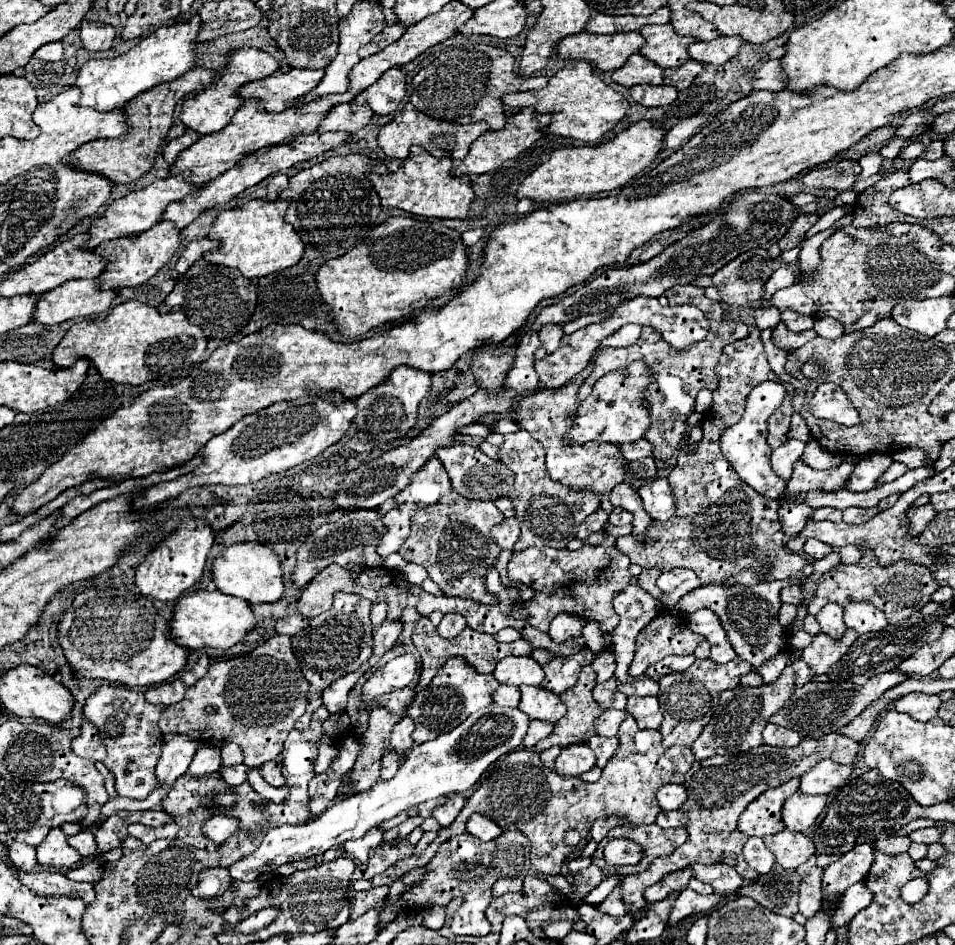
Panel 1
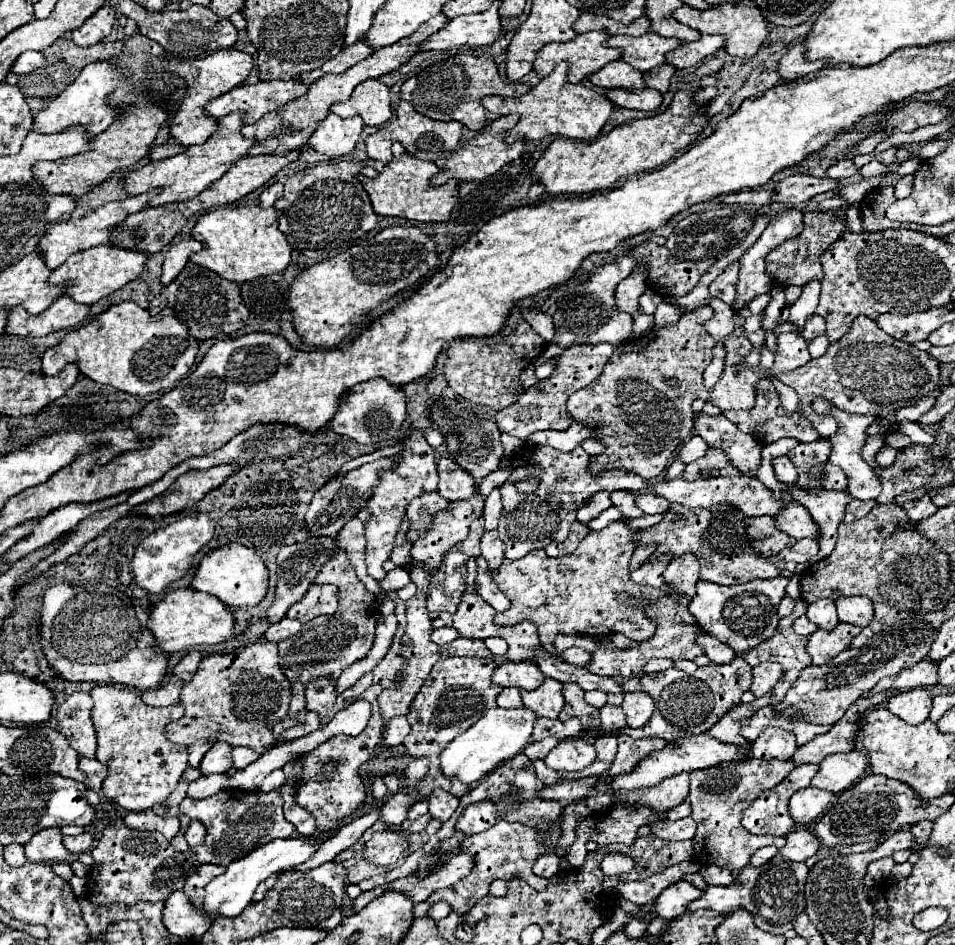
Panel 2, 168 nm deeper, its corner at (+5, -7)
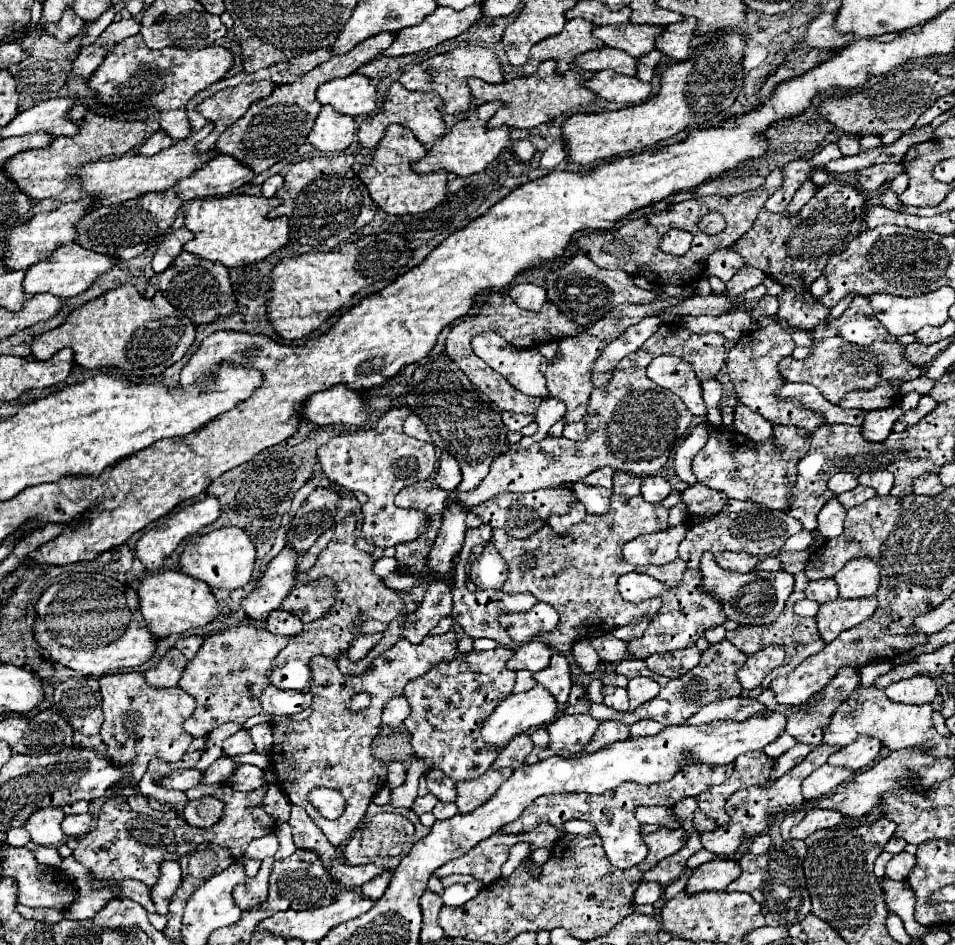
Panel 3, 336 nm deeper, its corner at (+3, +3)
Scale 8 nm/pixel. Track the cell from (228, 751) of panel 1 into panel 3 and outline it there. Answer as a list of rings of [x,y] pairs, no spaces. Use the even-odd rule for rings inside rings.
[[[262,723],[262,725],[254,725],[250,729],[252,741],[256,745],[256,753],[268,753],[272,747],[272,725]]]

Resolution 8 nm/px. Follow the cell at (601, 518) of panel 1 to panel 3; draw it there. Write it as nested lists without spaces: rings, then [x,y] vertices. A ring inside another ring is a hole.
[[[600,467],[596,471],[592,471],[592,475],[586,475],[586,479],[582,483],[586,485],[602,485],[602,487],[612,487],[612,467]]]

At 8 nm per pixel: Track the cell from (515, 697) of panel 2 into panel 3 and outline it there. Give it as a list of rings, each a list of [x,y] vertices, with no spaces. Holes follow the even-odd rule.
[[[518,671],[518,677],[516,677],[516,685],[514,685],[514,693],[522,693],[522,691],[528,691],[532,685],[536,685],[536,681],[532,679],[532,673],[530,673],[530,671]]]

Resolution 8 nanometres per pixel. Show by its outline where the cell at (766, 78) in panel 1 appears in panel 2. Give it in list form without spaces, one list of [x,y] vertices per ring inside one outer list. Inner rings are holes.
[[[792,45],[792,49],[780,59],[778,63],[778,75],[782,77],[782,81],[796,81],[800,77],[806,77],[808,73],[814,73],[818,69],[822,69],[822,61],[818,63],[806,63],[804,61],[804,45]]]

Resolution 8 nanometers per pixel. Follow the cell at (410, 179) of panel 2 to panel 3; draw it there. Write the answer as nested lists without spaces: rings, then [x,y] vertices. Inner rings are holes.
[[[400,125],[386,127],[386,133],[382,141],[376,145],[372,163],[370,165],[354,165],[352,171],[362,179],[366,189],[370,191],[370,197],[374,203],[392,215],[404,215],[404,213],[424,213],[434,209],[446,195],[446,173],[414,173],[412,161],[420,159],[426,153],[426,149],[418,143],[418,139]]]

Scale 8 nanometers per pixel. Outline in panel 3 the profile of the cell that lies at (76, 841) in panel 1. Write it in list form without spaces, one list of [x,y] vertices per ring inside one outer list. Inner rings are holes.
[[[82,813],[82,815],[66,815],[62,821],[62,831],[68,837],[80,837],[84,833],[88,833],[92,827],[92,815],[90,813]]]

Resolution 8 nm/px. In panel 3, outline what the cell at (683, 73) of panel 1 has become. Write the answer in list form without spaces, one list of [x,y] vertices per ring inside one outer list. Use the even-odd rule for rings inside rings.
[[[654,49],[652,53],[642,55],[640,59],[636,59],[636,77],[640,81],[648,83],[654,77],[654,71],[656,71],[656,65],[658,65],[660,57],[662,57],[662,53],[658,49]]]

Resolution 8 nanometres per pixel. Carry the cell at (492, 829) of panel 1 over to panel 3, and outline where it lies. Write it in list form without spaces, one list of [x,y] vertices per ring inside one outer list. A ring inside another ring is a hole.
[[[490,769],[480,779],[474,779],[468,783],[458,783],[456,785],[458,811],[468,813],[468,811],[474,811],[476,807],[480,807],[482,803],[486,803],[512,773],[514,773],[512,769],[502,769],[502,771]]]

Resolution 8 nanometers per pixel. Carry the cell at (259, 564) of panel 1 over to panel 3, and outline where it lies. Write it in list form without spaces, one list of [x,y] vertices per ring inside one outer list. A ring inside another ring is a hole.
[[[222,527],[204,535],[194,535],[180,555],[180,569],[184,573],[196,577],[198,581],[204,581],[210,587],[222,587],[228,591],[240,589],[250,581],[254,563],[256,549],[240,527]]]

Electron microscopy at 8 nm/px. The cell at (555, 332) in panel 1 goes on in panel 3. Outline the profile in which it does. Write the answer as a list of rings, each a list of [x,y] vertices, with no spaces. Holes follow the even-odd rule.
[[[520,283],[510,287],[508,295],[516,301],[516,305],[524,309],[540,309],[546,303],[546,289],[532,285],[532,283]]]

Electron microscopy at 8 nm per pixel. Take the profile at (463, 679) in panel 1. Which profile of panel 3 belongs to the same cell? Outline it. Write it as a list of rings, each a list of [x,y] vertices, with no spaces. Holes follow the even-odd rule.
[[[498,645],[492,651],[472,651],[468,655],[460,653],[456,659],[438,663],[426,675],[408,681],[408,685],[404,687],[404,697],[410,703],[410,715],[408,719],[404,719],[404,727],[410,733],[412,739],[410,743],[416,751],[416,757],[432,759],[434,761],[432,767],[442,769],[454,783],[482,777],[498,755],[496,747],[484,747],[484,743],[480,743],[478,739],[480,739],[480,723],[496,709],[496,705],[502,699],[506,699],[512,693],[516,673],[506,667],[506,661],[510,657],[512,657],[512,649],[504,645]]]

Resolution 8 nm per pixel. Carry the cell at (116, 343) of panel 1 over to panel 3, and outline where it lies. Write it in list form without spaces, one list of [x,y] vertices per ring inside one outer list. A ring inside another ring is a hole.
[[[126,283],[74,309],[60,327],[38,335],[32,343],[32,355],[46,361],[62,347],[70,347],[74,361],[82,367],[116,367],[136,377],[154,377],[180,361],[192,343],[192,321],[180,315],[164,295],[156,293],[152,299],[144,299],[134,285]]]

